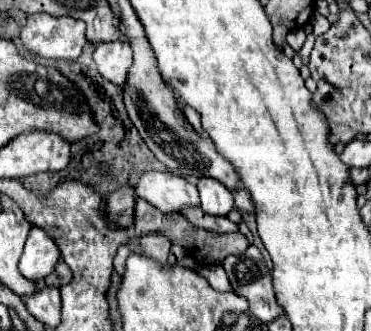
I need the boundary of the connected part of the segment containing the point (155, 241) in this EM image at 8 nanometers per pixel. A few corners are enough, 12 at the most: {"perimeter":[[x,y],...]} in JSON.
{"perimeter":[[161,232],[131,238],[115,256],[123,274],[129,254],[145,254],[167,264],[171,240]]}

